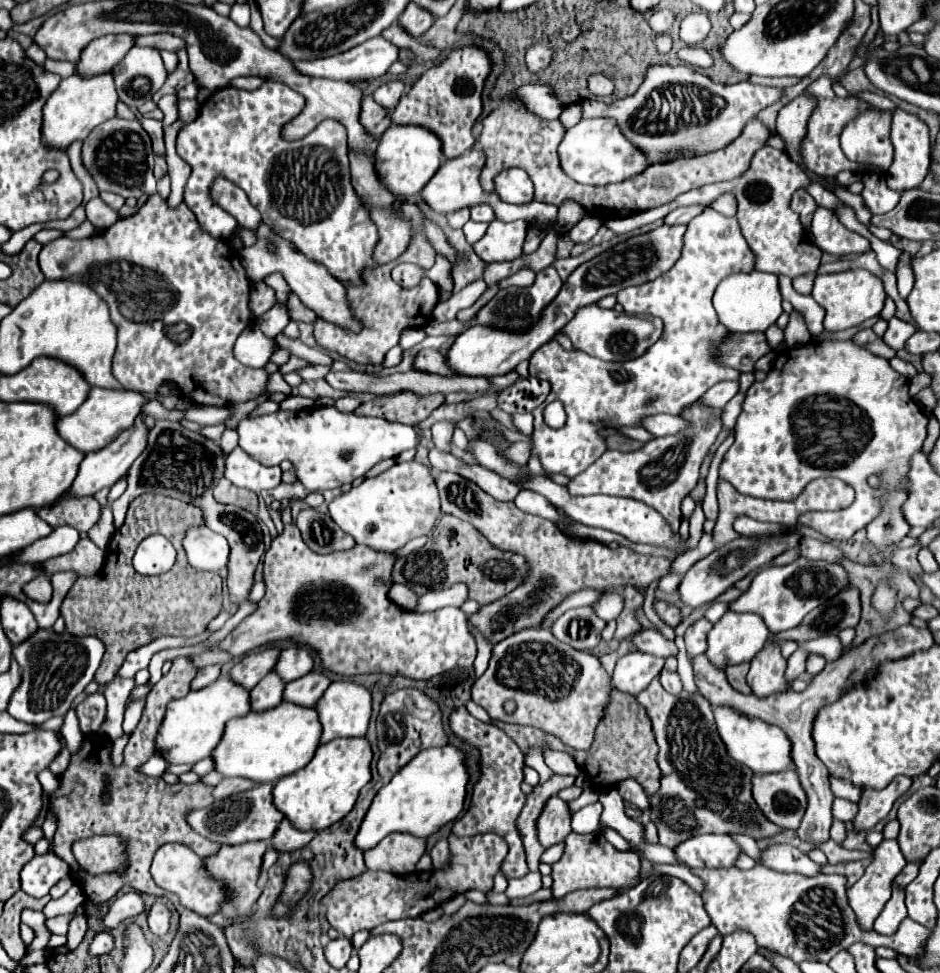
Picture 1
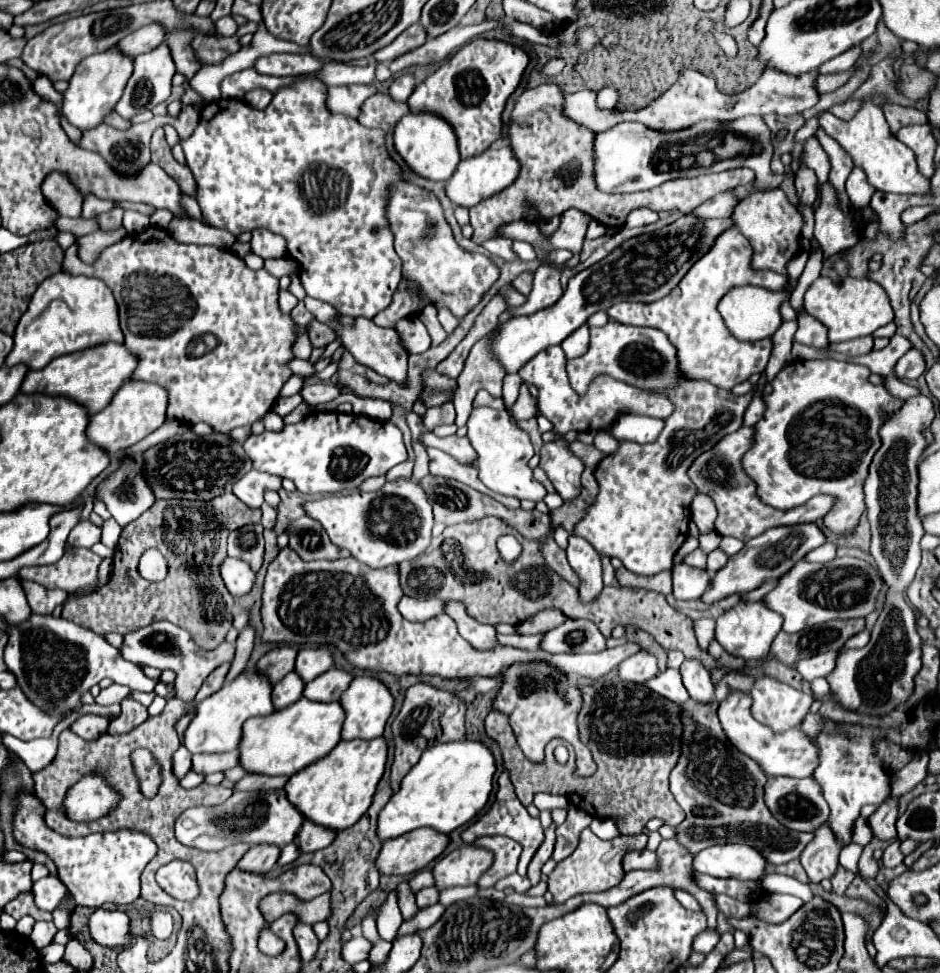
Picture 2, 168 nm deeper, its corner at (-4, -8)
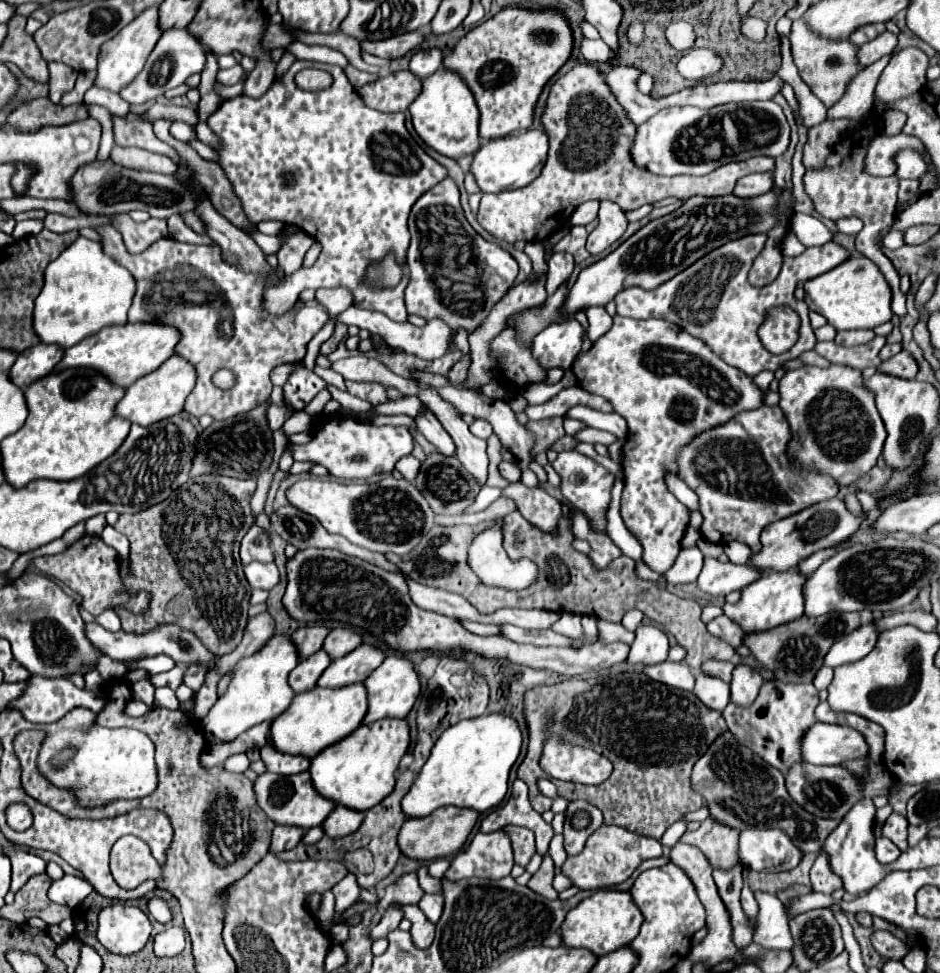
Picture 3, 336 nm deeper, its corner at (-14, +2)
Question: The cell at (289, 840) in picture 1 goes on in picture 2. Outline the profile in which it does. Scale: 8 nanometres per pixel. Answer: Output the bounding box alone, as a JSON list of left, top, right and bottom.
[295,821,335,853]

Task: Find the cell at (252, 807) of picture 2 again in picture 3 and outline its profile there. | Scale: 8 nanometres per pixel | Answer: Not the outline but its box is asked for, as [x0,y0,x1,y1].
[255,771,335,829]

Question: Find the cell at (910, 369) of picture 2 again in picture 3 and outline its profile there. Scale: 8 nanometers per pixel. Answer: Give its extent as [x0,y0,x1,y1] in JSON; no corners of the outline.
[877,351,917,379]

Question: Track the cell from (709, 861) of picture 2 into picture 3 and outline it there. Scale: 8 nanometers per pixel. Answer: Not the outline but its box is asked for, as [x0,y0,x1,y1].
[739,829,803,871]

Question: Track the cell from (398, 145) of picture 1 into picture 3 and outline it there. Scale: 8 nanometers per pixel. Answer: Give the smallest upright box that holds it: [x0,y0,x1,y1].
[409,69,479,159]

